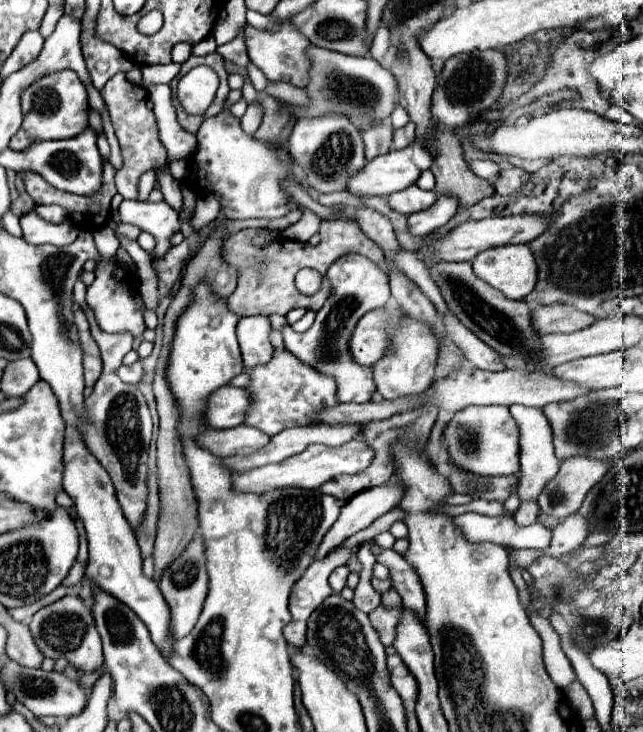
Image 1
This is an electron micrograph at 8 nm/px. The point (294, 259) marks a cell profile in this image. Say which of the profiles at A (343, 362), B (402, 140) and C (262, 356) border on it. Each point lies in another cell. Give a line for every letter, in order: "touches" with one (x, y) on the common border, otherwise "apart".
A: touches (338, 258)
B: apart
C: touches (253, 315)

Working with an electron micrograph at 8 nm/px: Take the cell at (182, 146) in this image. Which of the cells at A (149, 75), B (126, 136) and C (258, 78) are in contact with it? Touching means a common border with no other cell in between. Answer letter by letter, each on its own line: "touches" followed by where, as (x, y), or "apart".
A: touches (149, 83)
B: touches (161, 142)
C: apart

